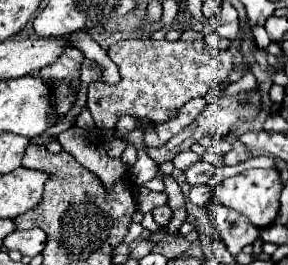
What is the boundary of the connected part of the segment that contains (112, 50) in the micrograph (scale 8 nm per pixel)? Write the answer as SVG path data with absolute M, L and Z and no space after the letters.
M127 39L111 45L107 53L121 71L121 83L105 85L93 81L89 85L87 103L97 129L113 129L123 113L139 119L147 118L152 124L164 123L177 115L185 101L203 97L219 81L225 81L235 67L229 51L205 53L203 41Z

